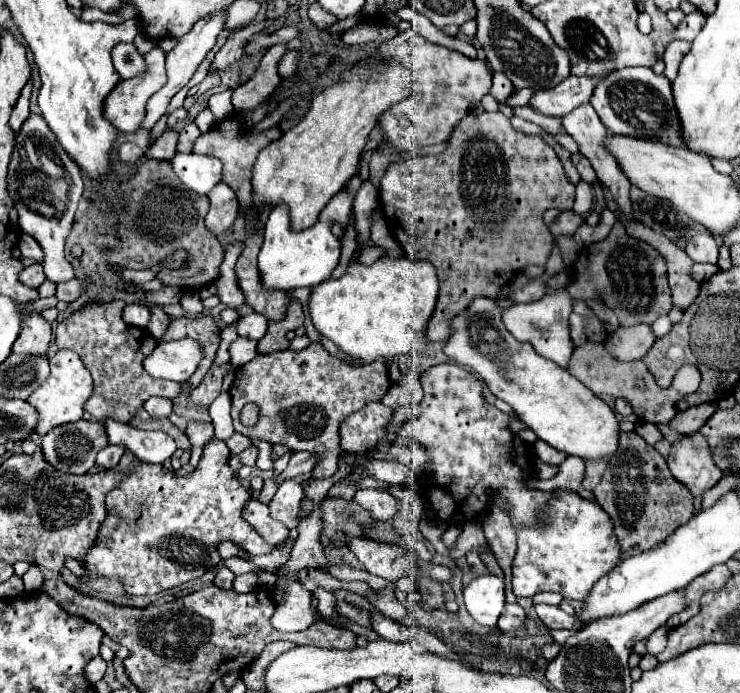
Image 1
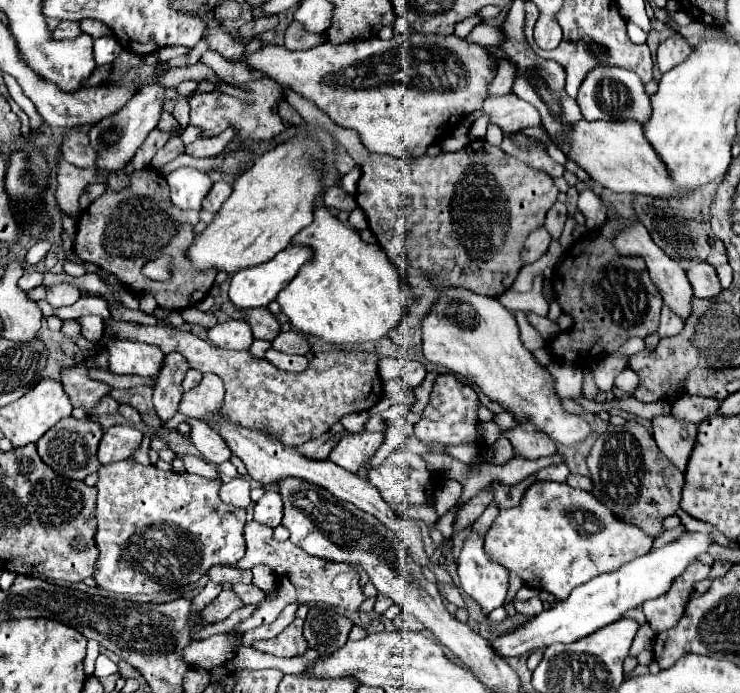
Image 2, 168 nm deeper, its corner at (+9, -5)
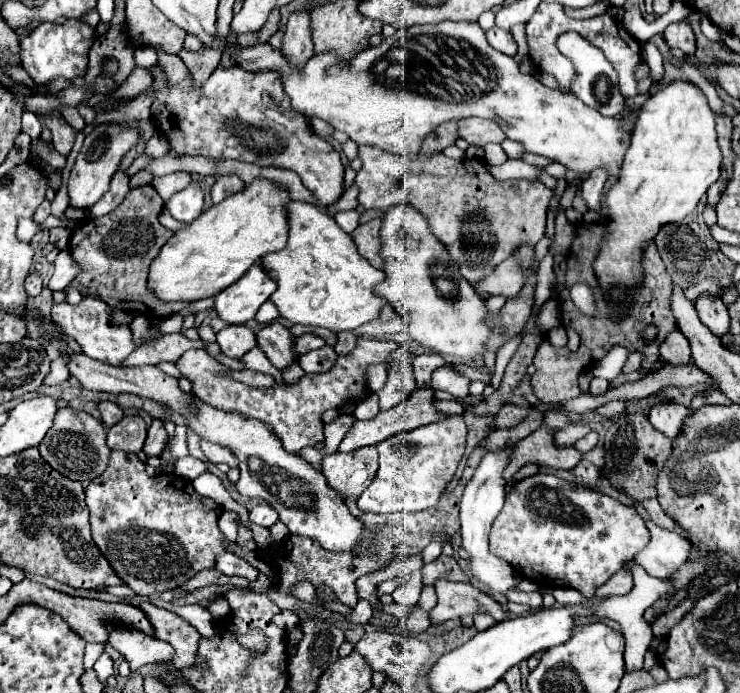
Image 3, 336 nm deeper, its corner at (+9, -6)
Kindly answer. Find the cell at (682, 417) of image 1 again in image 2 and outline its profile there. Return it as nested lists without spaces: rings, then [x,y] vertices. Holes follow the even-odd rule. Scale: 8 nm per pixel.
[[[682,395],[676,403],[672,403],[672,413],[688,423],[700,423],[706,417],[710,417],[710,413],[718,413],[720,403],[708,397],[698,397],[698,395]]]

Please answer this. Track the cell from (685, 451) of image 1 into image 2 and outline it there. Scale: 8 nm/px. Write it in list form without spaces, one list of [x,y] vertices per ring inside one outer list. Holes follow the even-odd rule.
[[[672,413],[668,415],[656,415],[652,419],[652,433],[660,447],[660,451],[674,463],[678,469],[686,469],[690,451],[696,441],[696,425],[690,425],[686,421],[678,421]]]

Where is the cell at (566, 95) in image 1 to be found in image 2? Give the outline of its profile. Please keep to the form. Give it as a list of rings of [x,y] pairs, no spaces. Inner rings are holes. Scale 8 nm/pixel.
[[[514,93],[500,95],[500,97],[488,97],[484,101],[482,113],[488,115],[490,123],[498,125],[504,135],[516,133],[526,127],[538,127],[542,121],[540,113],[530,103],[516,97]]]

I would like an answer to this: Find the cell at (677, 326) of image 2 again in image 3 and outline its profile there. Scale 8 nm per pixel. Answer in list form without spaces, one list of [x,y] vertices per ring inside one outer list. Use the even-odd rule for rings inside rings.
[[[670,332],[660,344],[660,356],[670,364],[686,364],[690,360],[690,346],[680,332]]]

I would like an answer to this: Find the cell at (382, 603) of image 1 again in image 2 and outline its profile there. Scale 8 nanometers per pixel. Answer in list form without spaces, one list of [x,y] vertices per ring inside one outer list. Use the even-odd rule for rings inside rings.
[[[256,521],[246,523],[244,535],[246,535],[246,555],[242,561],[236,563],[236,567],[248,569],[258,563],[266,563],[278,577],[278,591],[272,599],[262,601],[262,605],[258,605],[258,609],[248,619],[244,619],[236,627],[232,627],[228,631],[228,635],[242,637],[248,629],[272,623],[288,603],[324,603],[324,605],[342,607],[348,611],[356,611],[362,605],[364,595],[362,595],[362,587],[358,585],[358,579],[354,577],[356,569],[352,565],[332,563],[332,561],[326,561],[320,557],[310,557],[304,549],[298,549],[292,541],[278,543],[272,537],[272,529],[266,525],[260,525]]]

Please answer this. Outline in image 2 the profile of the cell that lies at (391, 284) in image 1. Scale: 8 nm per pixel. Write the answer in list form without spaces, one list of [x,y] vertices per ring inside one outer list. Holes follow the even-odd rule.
[[[326,207],[314,211],[314,221],[290,245],[306,245],[312,249],[312,259],[276,297],[280,311],[298,331],[328,343],[352,345],[386,337],[402,319],[412,297],[396,265],[386,259],[378,245],[364,243],[358,231],[338,221]]]

